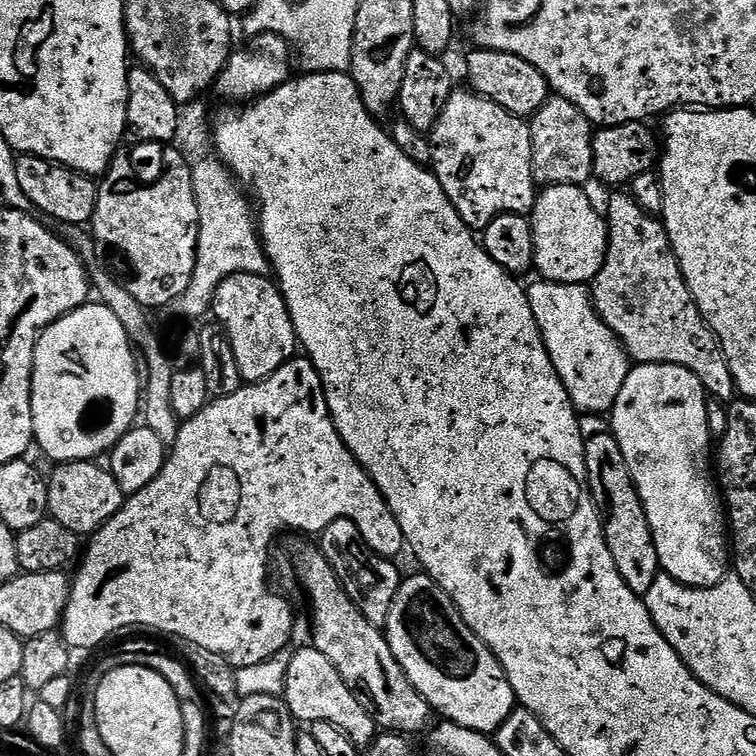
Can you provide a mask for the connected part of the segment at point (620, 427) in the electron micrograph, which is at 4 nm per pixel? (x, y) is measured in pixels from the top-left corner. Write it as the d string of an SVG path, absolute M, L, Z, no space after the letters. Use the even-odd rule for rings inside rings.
M636 364L629 367L626 382L622 382L622 390L618 390L618 398L610 413L610 419L612 419L610 431L622 450L622 458L626 458L626 466L632 475L632 484L638 490L640 501L646 510L646 518L652 531L652 545L656 548L661 569L667 575L674 577L679 584L685 584L691 588L708 588L711 584L717 584L726 575L724 567L727 564L729 567L730 564L730 556L726 551L726 508L722 503L721 493L714 483L714 468L710 463L710 452L708 456L708 447L711 444L713 447L714 444L714 436L712 440L711 434L708 433L708 404L710 405L710 400L704 391L702 382L690 370L677 364Z

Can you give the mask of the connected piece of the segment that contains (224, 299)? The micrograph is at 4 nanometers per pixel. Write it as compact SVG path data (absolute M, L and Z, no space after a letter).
M245 272L230 274L216 288L210 312L215 323L224 327L225 334L230 338L230 346L234 346L234 362L238 362L241 381L256 384L263 376L274 374L274 370L278 370L287 360L297 355L296 331L292 325L284 295L268 276L255 276Z

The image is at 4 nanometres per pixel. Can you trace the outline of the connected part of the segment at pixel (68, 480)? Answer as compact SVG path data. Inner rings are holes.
M69 460L57 463L53 468L56 469L52 477L48 476L46 480L47 515L80 538L96 532L125 502L125 493L119 488L114 474L103 463L100 465L100 462L91 460Z

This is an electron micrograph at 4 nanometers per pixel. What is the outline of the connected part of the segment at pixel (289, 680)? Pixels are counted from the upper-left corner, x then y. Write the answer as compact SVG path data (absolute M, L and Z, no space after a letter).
M313 646L300 649L288 660L288 673L284 676L282 699L292 711L293 720L307 726L314 722L330 722L362 750L367 750L378 735L375 715L362 702L358 702L354 688L344 681L341 669L330 662Z

